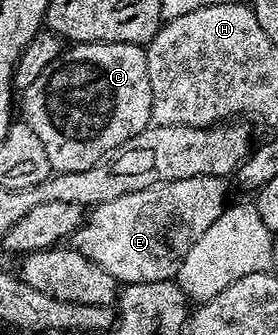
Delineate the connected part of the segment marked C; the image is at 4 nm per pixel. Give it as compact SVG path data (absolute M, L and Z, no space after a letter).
M76 43L67 46L60 53L60 57L56 57L56 61L52 61L52 65L48 65L48 69L44 69L44 73L40 73L40 77L36 77L36 81L32 81L32 85L28 85L28 89L21 92L20 98L22 98L21 118L40 137L45 146L45 152L48 153L48 161L55 172L92 169L92 165L96 165L96 161L100 161L105 155L112 153L112 149L124 145L124 141L136 137L136 133L151 126L152 85L148 82L148 61L146 60L145 46L137 43Z

